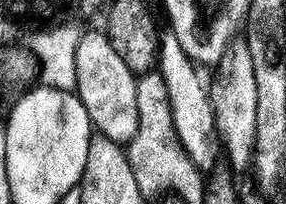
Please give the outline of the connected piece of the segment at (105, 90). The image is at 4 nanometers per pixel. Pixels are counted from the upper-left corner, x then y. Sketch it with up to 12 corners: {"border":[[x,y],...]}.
{"border":[[94,29],[76,49],[77,96],[97,134],[129,145],[138,79]]}

